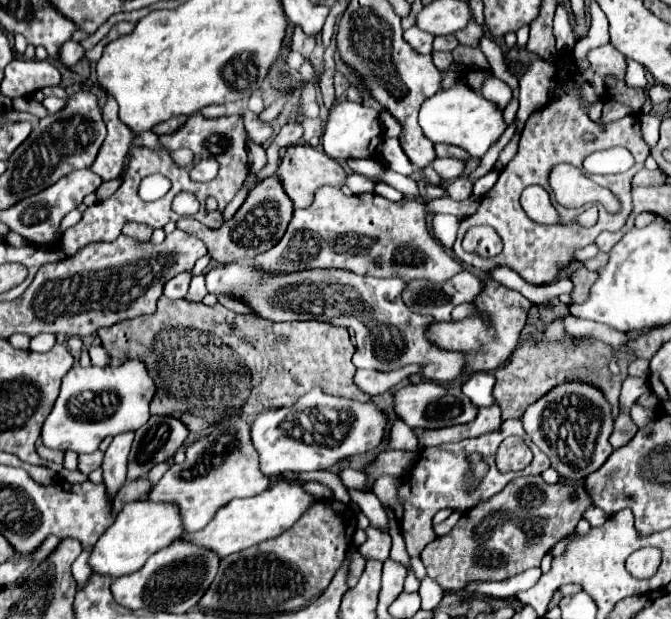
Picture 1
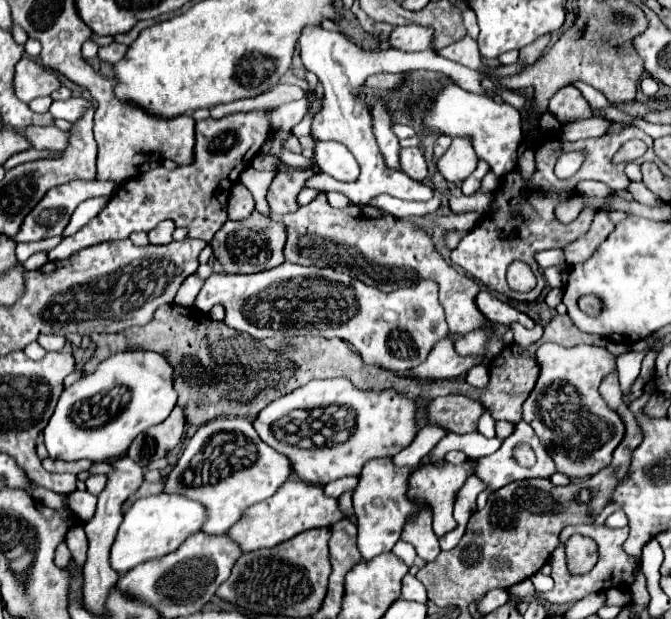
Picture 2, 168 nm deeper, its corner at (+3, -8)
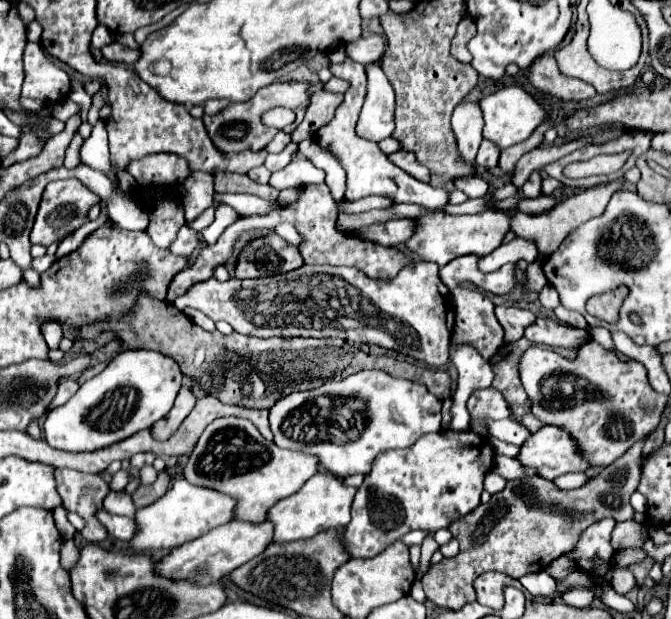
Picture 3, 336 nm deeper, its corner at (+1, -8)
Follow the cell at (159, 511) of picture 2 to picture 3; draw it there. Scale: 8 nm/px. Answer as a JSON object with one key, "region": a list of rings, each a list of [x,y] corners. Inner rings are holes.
{"region":[[[178,478],[160,500],[136,512],[136,524],[140,532],[130,540],[130,552],[170,550],[182,546],[202,536],[204,532],[210,532],[212,528],[234,520],[234,510],[236,500],[232,500],[232,496],[224,496],[222,492],[216,492],[212,488],[200,488],[188,484],[188,480],[184,478]]]}

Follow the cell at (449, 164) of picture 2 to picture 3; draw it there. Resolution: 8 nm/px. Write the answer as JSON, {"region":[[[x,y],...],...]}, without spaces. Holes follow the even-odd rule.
{"region":[[[462,102],[454,108],[452,130],[458,140],[460,156],[470,164],[474,164],[478,146],[482,142],[482,126],[484,126],[484,120],[482,120],[478,102]]]}

